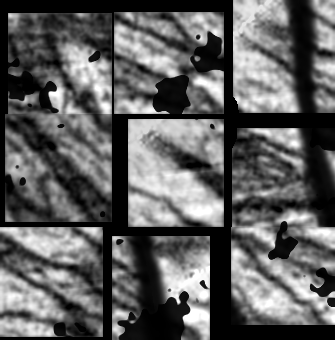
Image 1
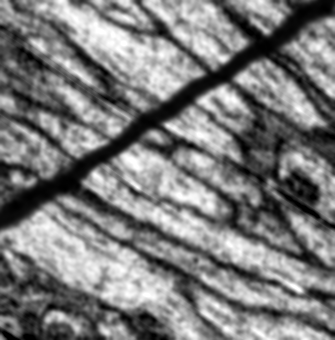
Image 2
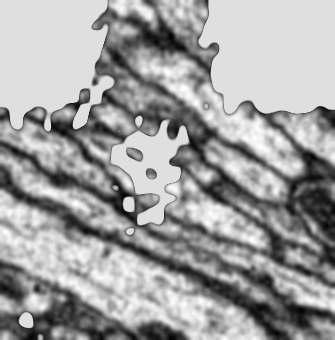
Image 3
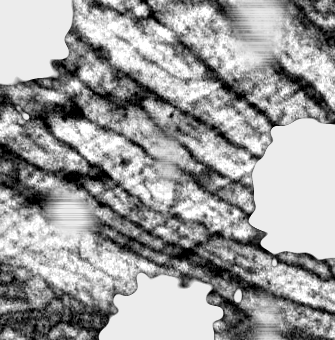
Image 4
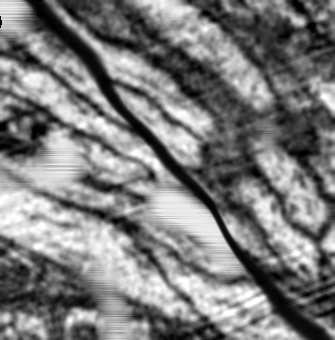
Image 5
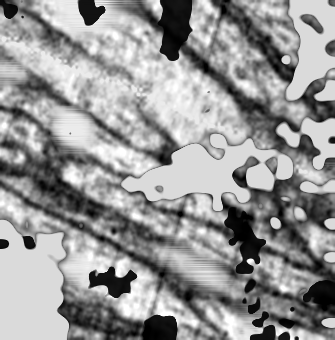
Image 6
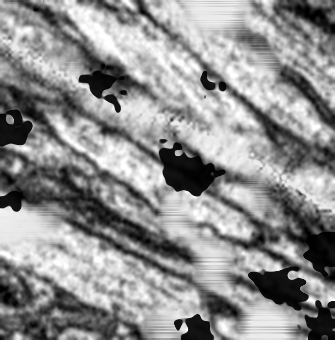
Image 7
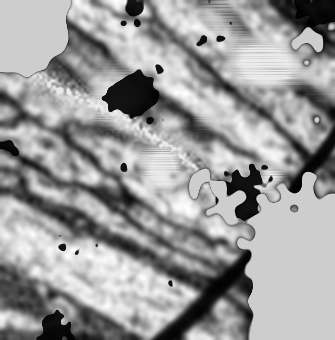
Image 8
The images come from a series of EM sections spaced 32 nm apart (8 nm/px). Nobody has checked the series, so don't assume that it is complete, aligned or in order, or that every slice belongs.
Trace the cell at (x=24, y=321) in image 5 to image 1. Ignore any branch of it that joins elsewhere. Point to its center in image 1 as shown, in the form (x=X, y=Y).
(x=295, y=217)

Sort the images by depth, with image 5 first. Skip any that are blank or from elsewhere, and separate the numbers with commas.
5, 1, 6, 2, 7, 4, 8, 3

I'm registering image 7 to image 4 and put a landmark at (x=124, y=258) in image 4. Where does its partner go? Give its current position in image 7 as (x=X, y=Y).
(x=132, y=262)

